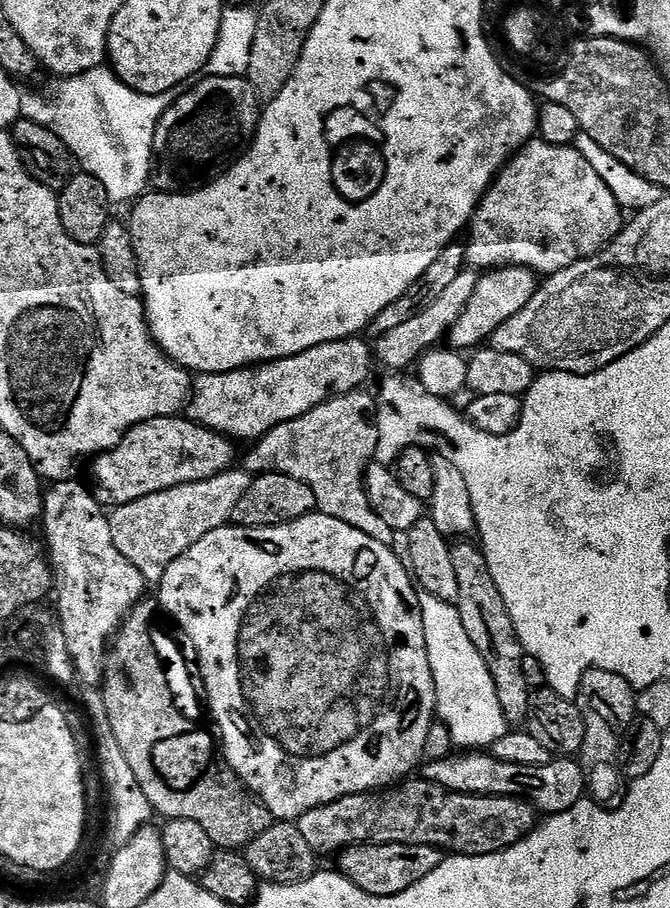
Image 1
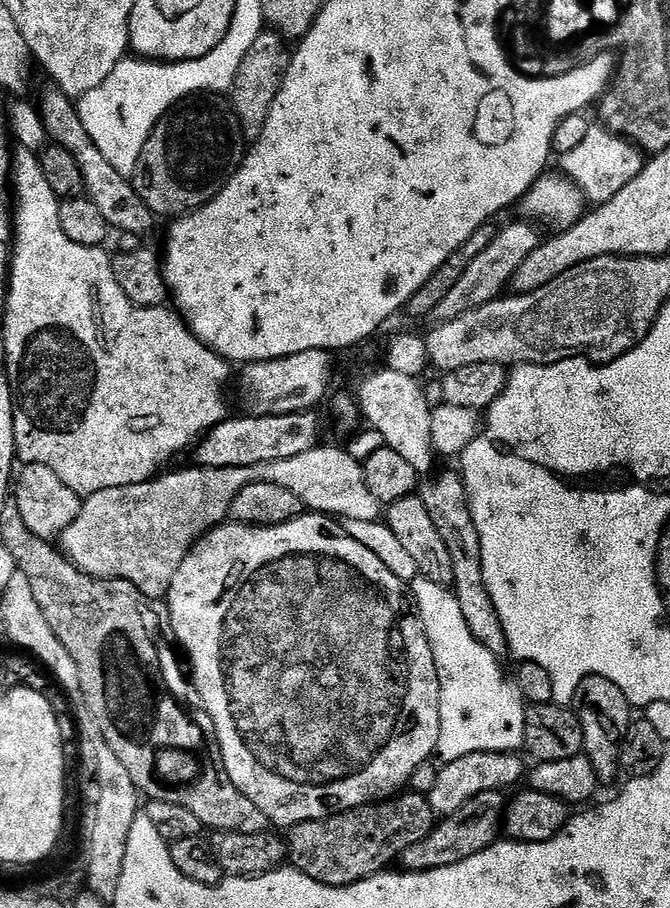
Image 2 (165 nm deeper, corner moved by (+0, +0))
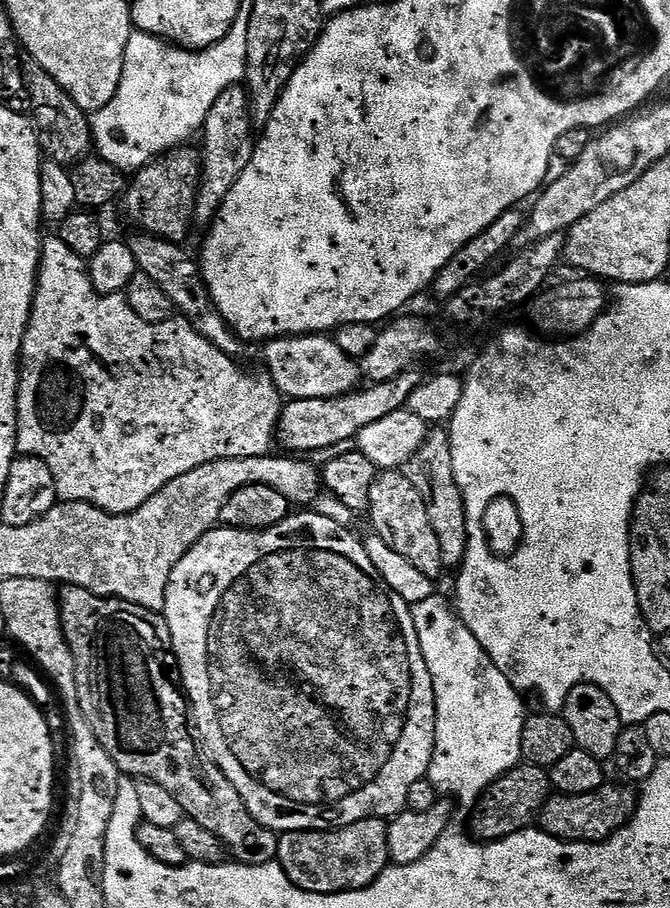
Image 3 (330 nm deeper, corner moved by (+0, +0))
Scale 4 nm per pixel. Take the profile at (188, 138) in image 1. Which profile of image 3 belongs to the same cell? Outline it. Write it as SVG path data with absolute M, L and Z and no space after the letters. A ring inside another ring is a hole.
M181 146L171 148L163 156L157 156L149 164L135 173L136 181L127 185L126 191L122 197L122 205L128 211L128 216L137 224L144 228L145 233L153 234L158 238L165 240L183 241L184 235L188 232L188 223L191 225L194 220L194 198L200 195L200 177L202 175L202 156L199 151L188 148L192 146Z

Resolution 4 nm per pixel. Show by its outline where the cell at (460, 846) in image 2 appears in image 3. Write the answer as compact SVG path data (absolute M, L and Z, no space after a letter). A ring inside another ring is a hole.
M527 762L517 764L490 784L488 791L480 797L475 808L471 809L473 832L471 835L477 841L491 842L526 831L539 821L542 806L553 792L552 782L548 779L545 769Z

